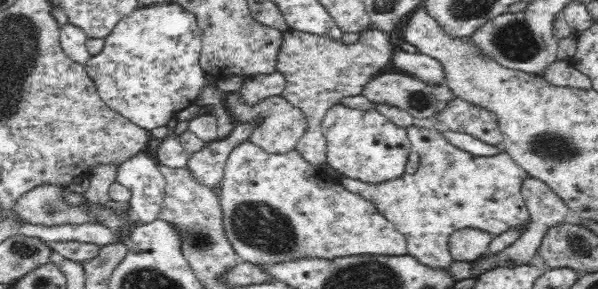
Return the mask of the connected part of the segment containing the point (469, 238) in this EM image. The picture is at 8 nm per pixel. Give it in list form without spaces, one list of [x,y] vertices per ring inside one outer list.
[[[464,228],[449,236],[448,248],[455,261],[472,261],[488,252],[493,236],[477,228]]]

